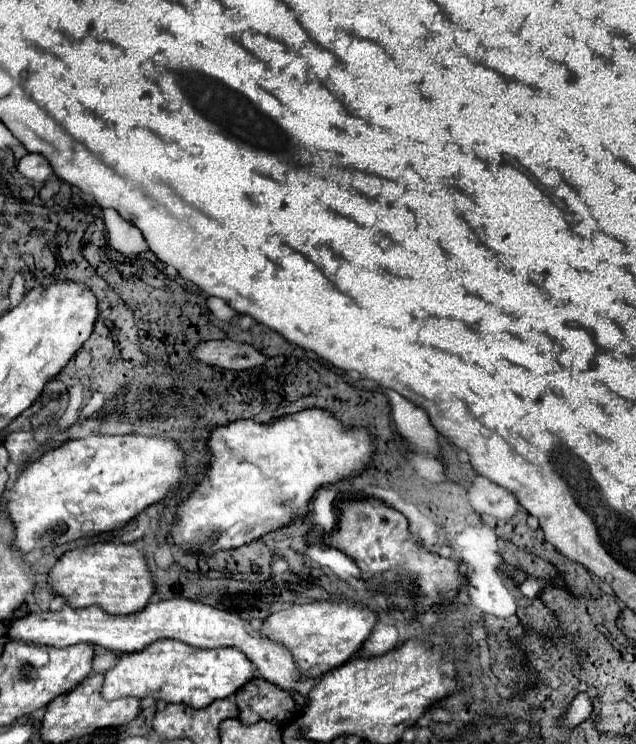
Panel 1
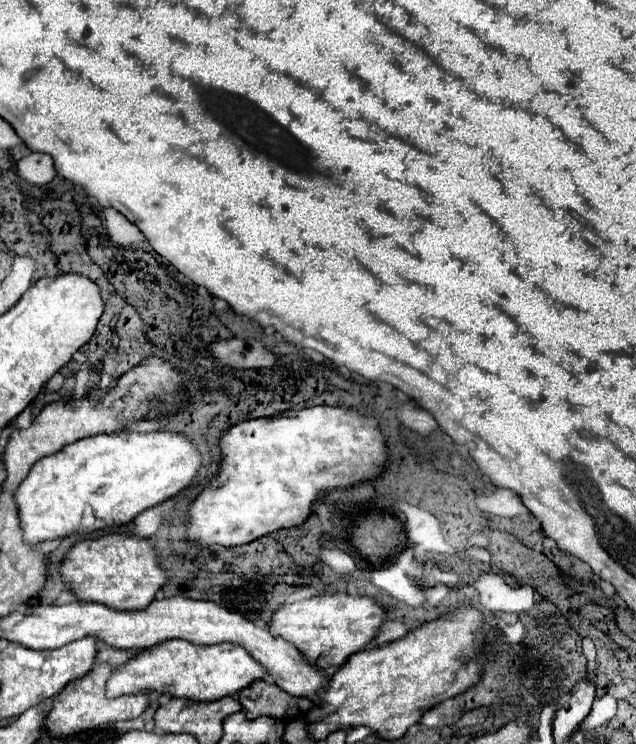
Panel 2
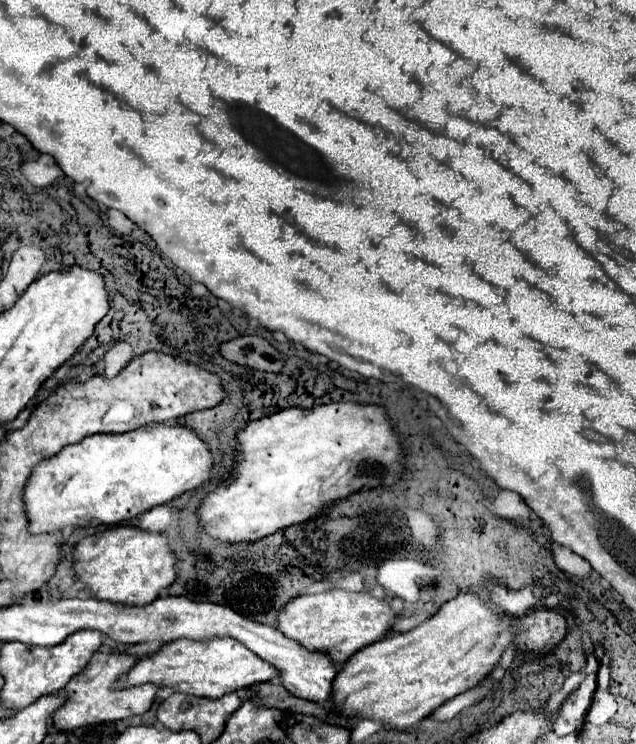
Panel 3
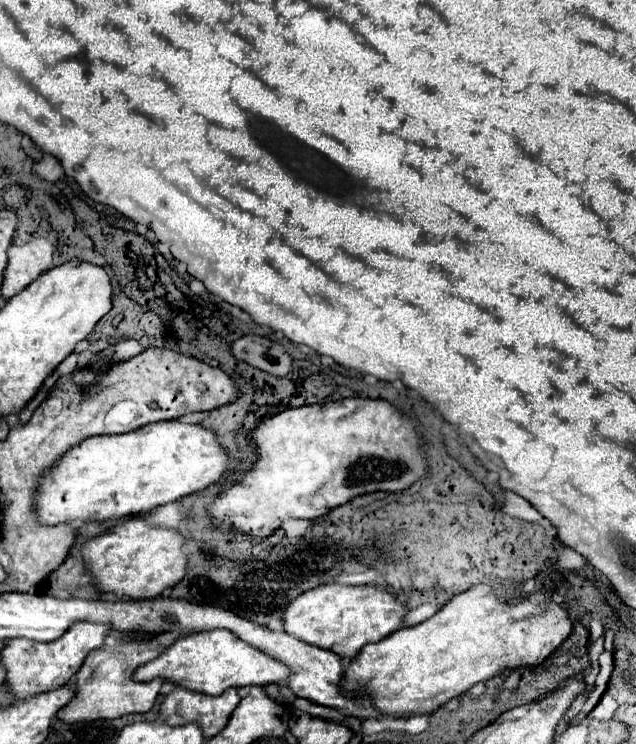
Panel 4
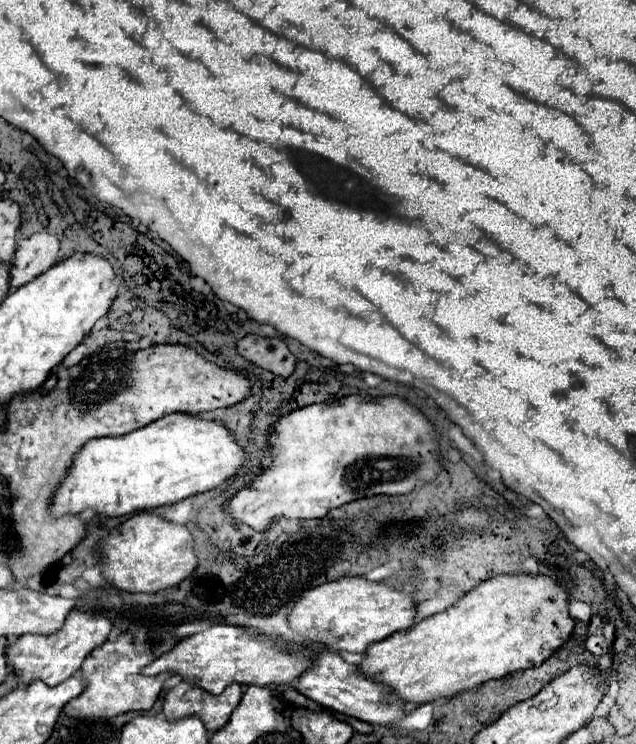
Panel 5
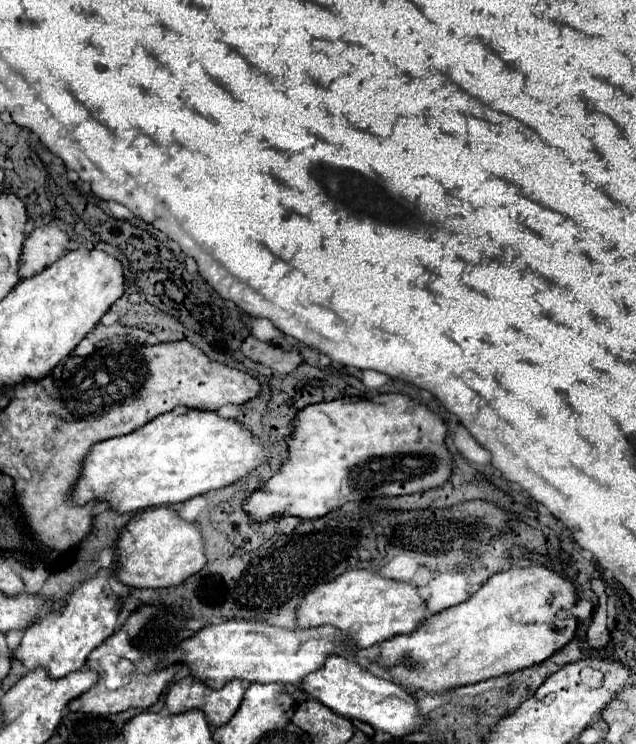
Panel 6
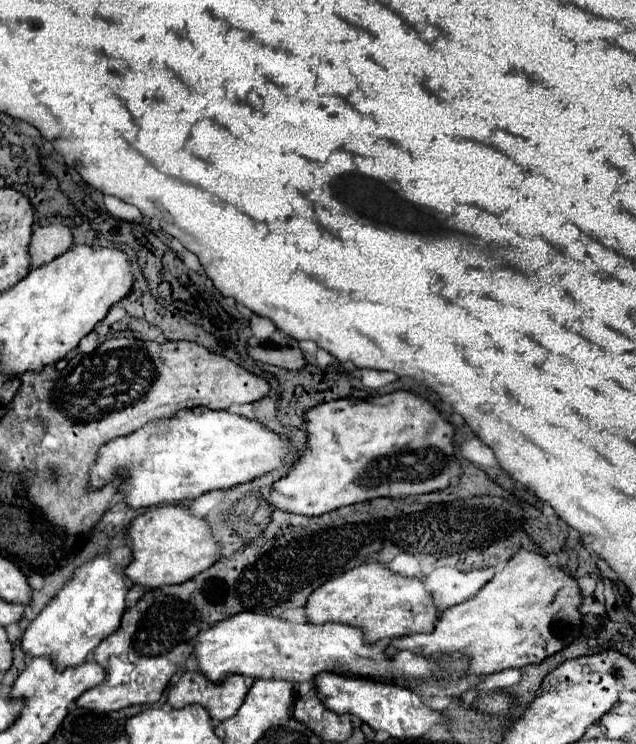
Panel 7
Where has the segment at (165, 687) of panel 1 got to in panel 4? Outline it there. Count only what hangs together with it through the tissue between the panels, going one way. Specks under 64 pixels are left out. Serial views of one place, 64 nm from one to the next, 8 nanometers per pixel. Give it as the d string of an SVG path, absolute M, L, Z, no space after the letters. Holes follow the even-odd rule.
M212 630L212 632L178 638L158 658L142 664L134 672L136 682L162 678L162 680L174 682L180 688L188 688L192 692L200 692L208 696L220 696L228 688L286 682L288 676L290 676L290 670L284 664L280 664L278 660L272 660L258 648L252 648L250 644L242 642L228 630Z

